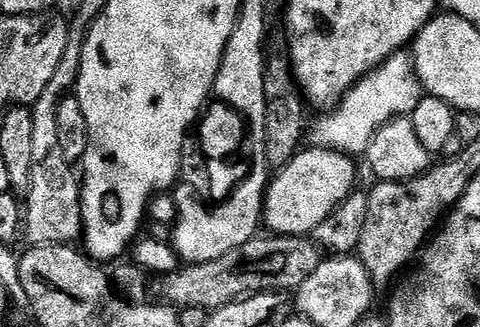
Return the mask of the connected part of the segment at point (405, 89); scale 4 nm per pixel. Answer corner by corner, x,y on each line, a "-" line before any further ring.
404,51
391,53
375,71
363,77
339,105
329,108
313,125
311,122
311,144
318,149
333,149
349,155
367,154
368,144
374,139
376,130
394,117
411,115
421,96
422,86
416,78
416,64
411,56

